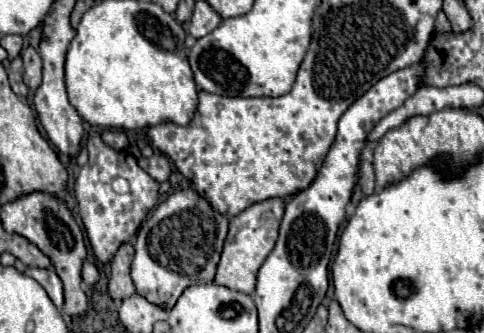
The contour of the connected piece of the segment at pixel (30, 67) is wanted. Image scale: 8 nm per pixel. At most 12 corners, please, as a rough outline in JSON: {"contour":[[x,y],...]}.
{"contour":[[36,48],[22,50],[24,82],[30,92],[40,86],[42,60]]}

